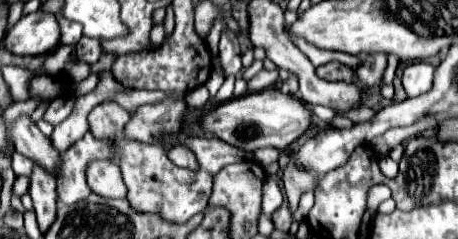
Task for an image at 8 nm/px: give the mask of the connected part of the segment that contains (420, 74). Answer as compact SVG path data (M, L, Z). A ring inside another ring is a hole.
M424 61L410 63L402 75L402 85L404 85L408 97L418 97L418 95L430 91L432 75L434 75L434 67L430 63L424 63Z

